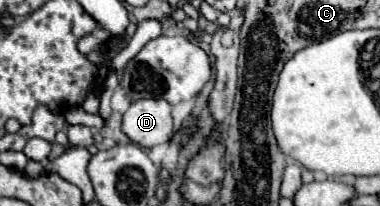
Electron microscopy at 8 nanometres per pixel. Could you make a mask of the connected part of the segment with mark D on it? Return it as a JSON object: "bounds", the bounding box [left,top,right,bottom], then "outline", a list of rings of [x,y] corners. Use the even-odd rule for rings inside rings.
{"bounds":[123,98,173,148],"outline":[[[159,98],[133,102],[123,114],[123,132],[143,148],[167,142],[173,134],[171,104]]]}

